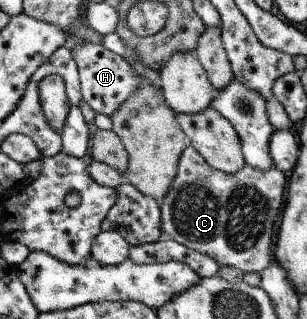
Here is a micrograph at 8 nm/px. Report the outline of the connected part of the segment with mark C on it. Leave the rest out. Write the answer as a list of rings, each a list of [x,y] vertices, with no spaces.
[[[188,145],[181,155],[177,177],[169,193],[160,201],[162,237],[213,257],[219,268],[228,265],[240,269],[244,274],[251,271],[260,274],[268,267],[268,263],[272,263],[272,233],[275,233],[274,223],[284,203],[284,187],[286,177],[274,166],[262,171],[245,164],[236,173],[227,174],[210,167],[201,152]]]

